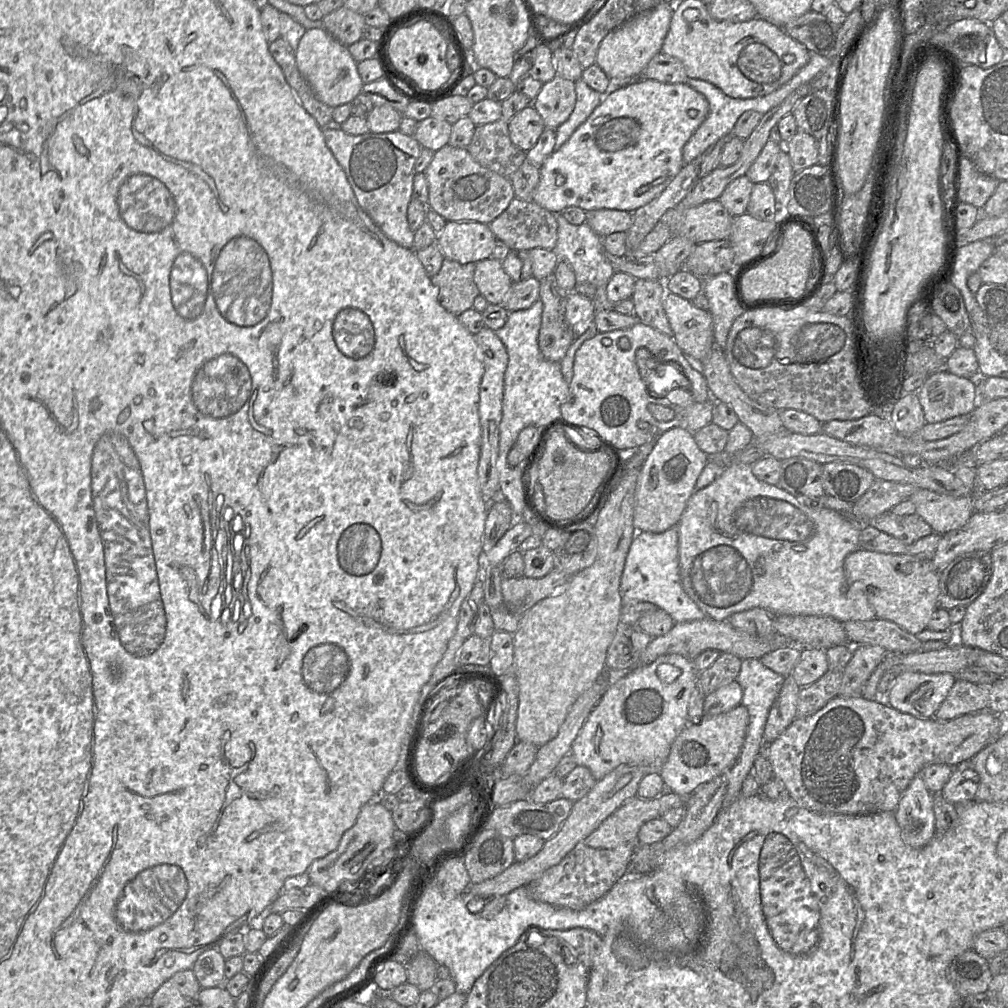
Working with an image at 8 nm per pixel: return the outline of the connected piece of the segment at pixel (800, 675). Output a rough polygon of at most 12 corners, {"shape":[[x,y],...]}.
{"shape":[[804,648],[792,671],[802,688],[829,670],[826,650]]}

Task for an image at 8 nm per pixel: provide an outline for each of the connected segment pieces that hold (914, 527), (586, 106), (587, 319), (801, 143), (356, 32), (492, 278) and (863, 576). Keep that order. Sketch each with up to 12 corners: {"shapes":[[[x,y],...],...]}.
{"shapes":[[[891,510],[864,525],[906,545],[933,533],[918,514]],[[580,78],[569,118],[555,129],[554,151],[584,123],[604,95]],[[564,294],[564,320],[574,338],[588,329],[592,298]],[[803,131],[784,144],[794,173],[818,164],[818,142]],[[347,7],[324,15],[323,27],[349,47],[363,38],[364,15]],[[502,261],[475,263],[474,281],[486,301],[502,305],[512,280]],[[860,548],[848,586],[914,635],[938,608],[931,560]]]}

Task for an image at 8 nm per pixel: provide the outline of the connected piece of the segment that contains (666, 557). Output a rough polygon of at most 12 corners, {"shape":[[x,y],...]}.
{"shape":[[677,527],[636,533],[622,606],[649,602],[675,623],[707,617],[681,583]]}

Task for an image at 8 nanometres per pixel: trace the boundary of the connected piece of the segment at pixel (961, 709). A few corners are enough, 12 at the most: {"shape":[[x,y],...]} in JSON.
{"shape":[[957,679],[934,717],[987,710],[980,685]]}

